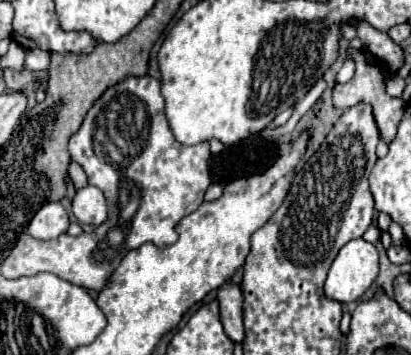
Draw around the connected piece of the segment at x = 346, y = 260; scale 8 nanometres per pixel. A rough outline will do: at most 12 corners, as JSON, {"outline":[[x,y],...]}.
{"outline":[[355,238],[337,254],[325,294],[359,300],[379,276],[375,244]]}

